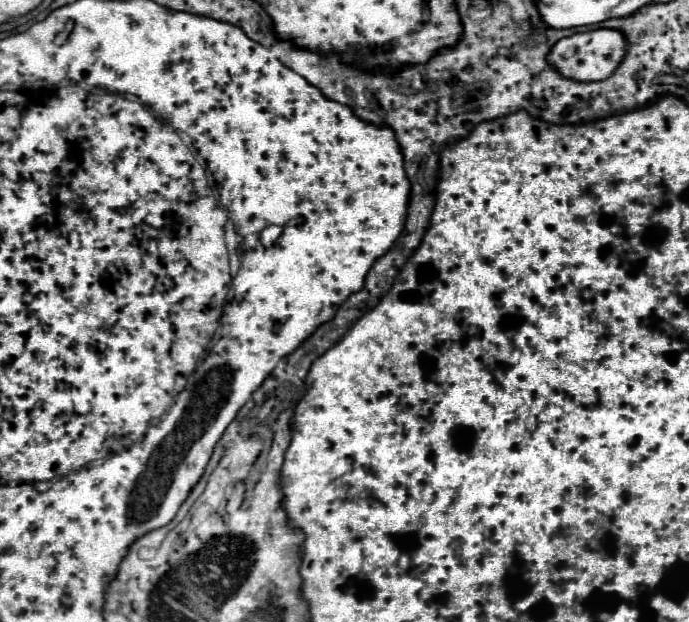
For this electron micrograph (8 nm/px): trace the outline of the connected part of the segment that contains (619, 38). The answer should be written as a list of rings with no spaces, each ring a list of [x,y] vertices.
[[[591,30],[591,32],[577,32],[573,36],[561,38],[547,54],[547,62],[551,68],[555,68],[561,76],[577,80],[577,82],[593,82],[593,80],[603,80],[609,78],[623,60],[625,54],[625,38],[617,30]]]

